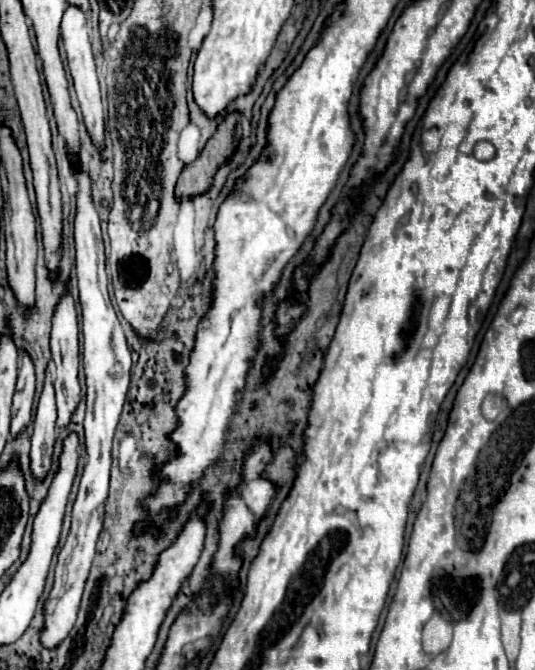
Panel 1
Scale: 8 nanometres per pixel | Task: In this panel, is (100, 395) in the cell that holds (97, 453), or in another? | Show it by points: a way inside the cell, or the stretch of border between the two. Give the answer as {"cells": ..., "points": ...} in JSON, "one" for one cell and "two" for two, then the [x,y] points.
{"cells":"one","points":[[96,432]]}

